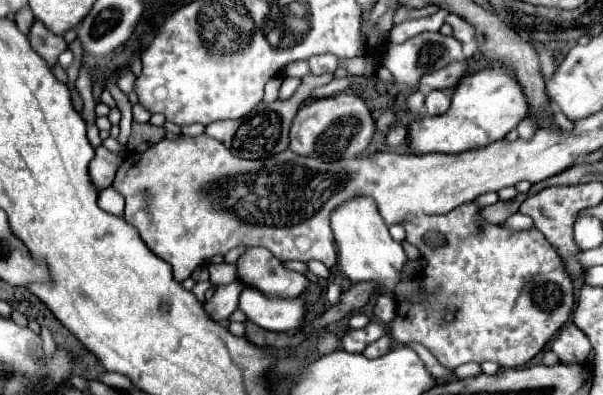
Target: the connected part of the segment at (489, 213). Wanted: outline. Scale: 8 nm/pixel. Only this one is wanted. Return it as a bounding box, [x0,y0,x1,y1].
[482,193,532,225]

